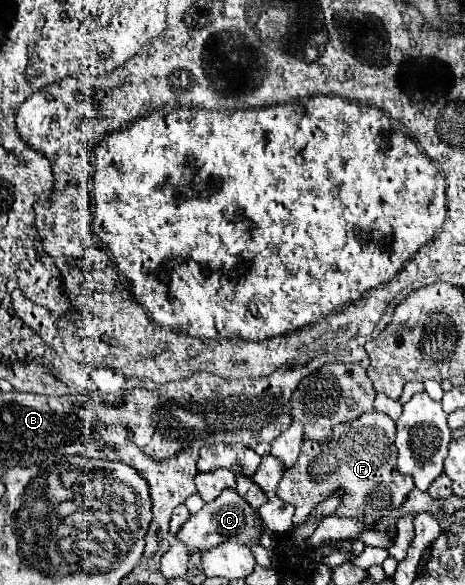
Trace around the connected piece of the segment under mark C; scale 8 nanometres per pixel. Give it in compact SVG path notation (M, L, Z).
M222 491L220 497L216 497L216 501L206 503L196 515L192 515L188 519L188 523L182 525L178 539L190 547L192 551L208 551L220 543L232 541L232 543L240 543L240 545L258 545L260 543L260 535L262 535L262 527L252 527L252 523L256 523L258 513L252 511L252 507L248 507L248 503L244 503L244 499L240 499L240 495L236 495L236 491Z

